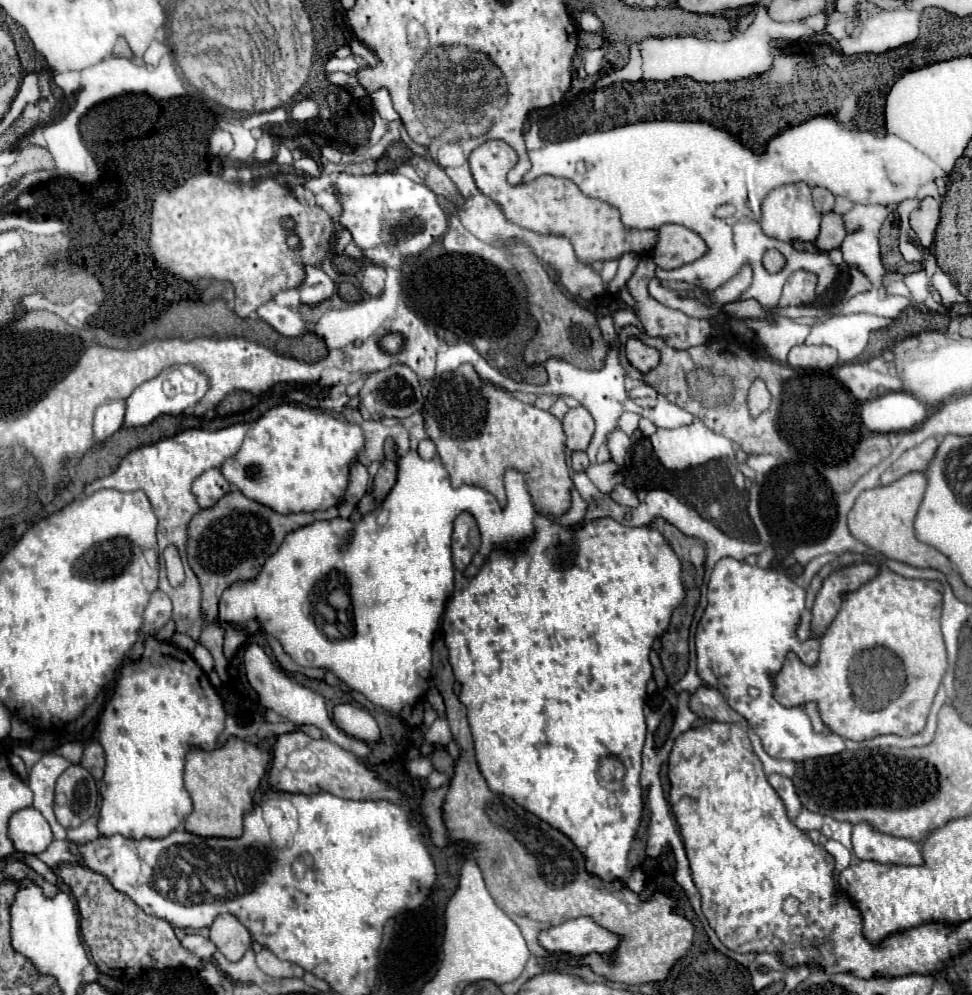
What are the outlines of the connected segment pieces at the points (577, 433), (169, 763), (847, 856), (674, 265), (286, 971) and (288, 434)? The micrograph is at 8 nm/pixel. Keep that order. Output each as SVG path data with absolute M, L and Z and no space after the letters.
M574 407L566 413L564 421L564 433L566 433L566 447L570 451L586 451L592 435L594 435L594 419L584 407Z
M154 591L152 593L152 599L144 611L144 625L140 629L140 635L138 635L138 641L136 645L132 645L132 649L128 651L128 657L124 659L122 663L122 669L118 673L118 679L116 679L116 687L114 687L114 693L110 697L110 701L106 703L102 715L100 715L100 721L98 721L98 727L94 731L94 739L100 741L100 745L104 747L104 755L106 755L106 767L104 767L104 777L102 777L102 785L100 785L100 793L102 793L102 807L100 807L100 819L98 819L98 831L100 835L124 835L124 837L132 837L132 839L144 839L144 837L152 837L152 839L158 839L158 837L166 837L170 831L174 831L186 817L188 813L192 813L192 799L190 799L190 793L186 791L184 783L182 783L182 777L184 777L184 757L188 751L200 747L204 751L212 751L216 749L218 745L218 737L222 735L224 731L224 721L226 721L226 711L222 707L222 699L216 695L214 687L210 685L210 679L206 677L206 673L198 667L198 663L192 659L190 653L186 651L180 651L176 647L172 647L170 643L164 643L164 641L158 641L154 633L158 633L168 621L172 619L172 601L170 597L164 593L164 591Z
M828 841L826 845L826 851L834 857L834 861L836 861L836 865L834 865L834 871L836 871L836 875L840 873L840 871L844 871L850 863L852 863L852 853L850 853L850 849L846 849L842 843L838 843L838 841Z
M662 225L658 229L656 245L650 251L650 259L660 269L678 269L702 257L704 251L706 245L694 231L682 225Z
M262 949L256 953L256 963L270 977L302 977L304 975L304 969L300 969L298 965L292 965L288 961L278 959L268 949Z
M284 403L254 421L240 451L224 461L220 471L248 499L268 505L276 513L310 513L342 501L348 489L350 465L362 451L364 431L358 423Z

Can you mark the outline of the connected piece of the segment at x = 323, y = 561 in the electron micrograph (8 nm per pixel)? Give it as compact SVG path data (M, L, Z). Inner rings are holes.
M408 451L404 457L400 457L398 461L398 481L396 485L392 487L392 491L388 493L388 497L382 501L380 507L376 507L374 511L370 511L366 517L362 517L358 523L352 525L352 521L348 519L342 519L342 517L336 517L336 519L330 519L330 521L316 521L316 523L310 523L306 527L300 527L292 533L288 533L288 537L282 541L280 549L268 557L268 561L264 563L264 569L252 579L252 581L238 581L236 585L230 585L224 593L222 593L222 599L220 599L220 615L218 619L222 623L234 623L236 627L244 629L244 625L252 619L258 621L260 629L266 631L268 635L274 635L284 651L288 655L292 655L292 659L302 665L302 667L324 667L328 671L332 671L338 679L342 679L350 689L362 693L368 701L372 701L374 705L378 707L384 707L388 711L394 711L398 713L402 707L412 707L416 703L416 699L428 691L430 687L430 667L432 667L432 637L434 637L434 631L440 623L440 617L444 613L444 607L446 607L446 601L450 599L452 591L454 591L454 567L452 567L452 527L454 527L454 521L460 513L470 513L476 523L478 523L478 529L480 529L480 535L482 535L482 545L478 549L478 553L474 555L474 561L472 561L472 567L478 571L478 567L486 561L488 553L492 551L492 547L500 545L500 547L506 547L506 549L516 549L520 545L520 541L514 541L514 539L522 539L522 537L528 537L532 531L534 531L534 517L538 515L536 507L534 507L534 501L532 501L532 495L526 487L526 481L524 481L524 473L520 473L518 469L514 467L506 467L506 495L508 495L508 503L506 507L498 509L498 503L494 499L492 493L488 493L486 489L480 489L480 487L458 487L458 489L452 489L450 485L450 479L448 479L448 471L444 469L440 457L436 455L434 459L430 461L424 461L418 451ZM332 587L344 587L346 593L348 593L348 599L350 599L350 607L352 607L352 613L334 613L334 609L328 607L328 595L332 593Z

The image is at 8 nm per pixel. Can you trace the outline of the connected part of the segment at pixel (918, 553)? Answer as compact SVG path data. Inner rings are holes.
M908 473L890 485L880 485L880 487L868 489L868 491L860 493L860 497L856 499L856 503L848 515L848 527L856 539L860 539L868 547L880 551L888 559L896 559L896 561L908 563L912 567L938 569L946 577L952 579L954 565L940 551L936 551L934 547L930 547L914 537L914 519L916 519L916 511L920 507L924 491L926 491L924 473Z

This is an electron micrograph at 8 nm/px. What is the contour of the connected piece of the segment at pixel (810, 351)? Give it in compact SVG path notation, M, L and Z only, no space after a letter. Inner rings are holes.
M798 345L790 351L788 363L792 367L826 371L826 369L832 369L832 367L838 365L838 353L832 347L826 347L826 345L820 345L820 347Z

